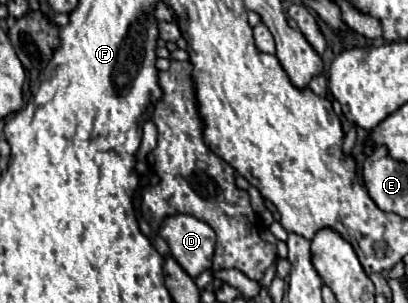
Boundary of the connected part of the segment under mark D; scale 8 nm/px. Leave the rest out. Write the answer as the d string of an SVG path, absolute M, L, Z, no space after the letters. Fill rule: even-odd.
M177 213L161 221L159 235L167 241L175 261L195 279L201 271L211 269L215 249L215 231L193 215Z

